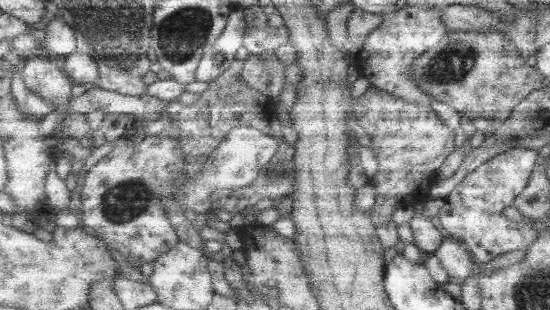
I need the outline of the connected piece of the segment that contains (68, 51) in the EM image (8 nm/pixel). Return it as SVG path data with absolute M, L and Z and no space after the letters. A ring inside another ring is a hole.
M55 16L55 20L51 20L47 24L45 32L47 32L47 36L41 46L49 50L49 58L55 58L55 56L69 58L71 54L75 54L79 50L75 30L61 16Z

